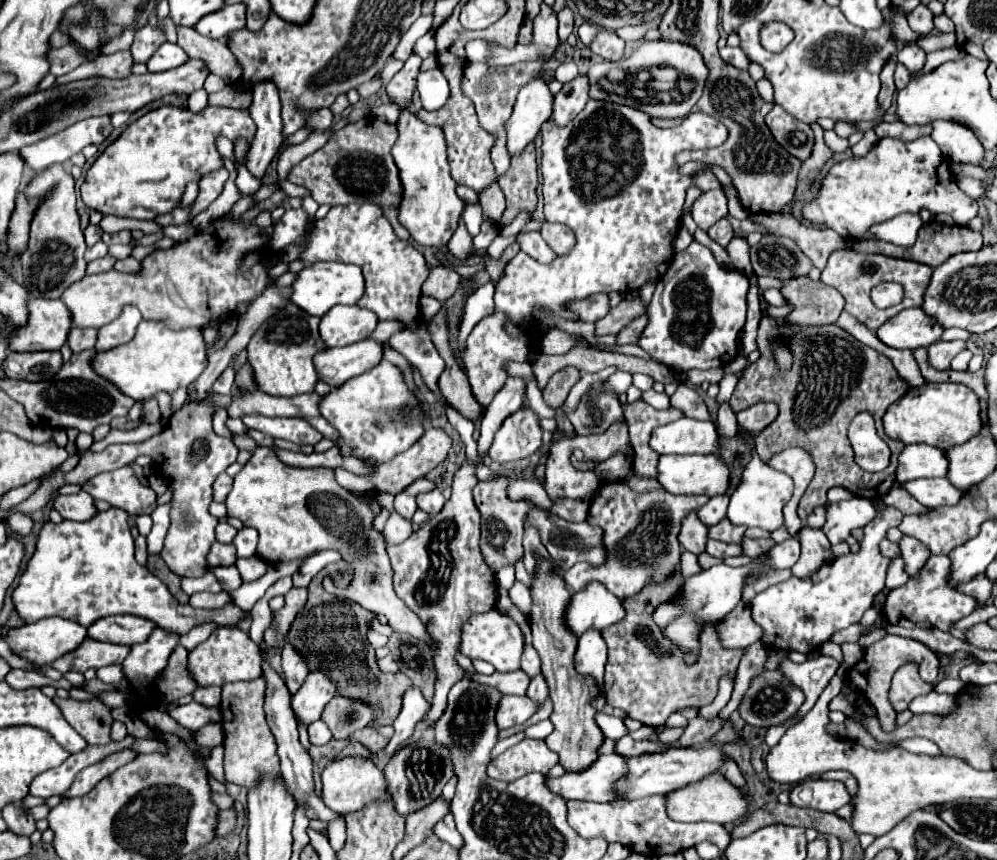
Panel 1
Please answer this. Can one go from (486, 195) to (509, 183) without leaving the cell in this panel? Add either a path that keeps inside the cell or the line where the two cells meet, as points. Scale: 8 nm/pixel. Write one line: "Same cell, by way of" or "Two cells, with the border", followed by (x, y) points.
Two cells, with the border (498, 182), (499, 188), (501, 188), (503, 194), (505, 194), (505, 200), (507, 200), (507, 208), (505, 208), (505, 212), (503, 214), (501, 226)

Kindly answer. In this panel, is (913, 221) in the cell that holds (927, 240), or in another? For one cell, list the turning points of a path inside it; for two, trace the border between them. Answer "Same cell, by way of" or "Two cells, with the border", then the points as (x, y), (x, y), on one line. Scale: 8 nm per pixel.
Two cells, with the border (858, 241), (884, 240), (896, 246), (910, 248), (917, 241), (919, 230), (923, 225)

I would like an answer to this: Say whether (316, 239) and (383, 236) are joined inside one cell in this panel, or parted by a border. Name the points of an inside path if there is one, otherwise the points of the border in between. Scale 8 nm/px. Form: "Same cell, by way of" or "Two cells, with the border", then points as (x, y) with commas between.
Same cell, by way of (332, 238), (335, 226), (353, 226), (383, 238)

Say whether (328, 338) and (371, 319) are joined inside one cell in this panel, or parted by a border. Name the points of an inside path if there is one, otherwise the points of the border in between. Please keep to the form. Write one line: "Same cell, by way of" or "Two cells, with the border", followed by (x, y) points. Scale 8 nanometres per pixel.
Same cell, by way of (327, 325), (347, 329)

